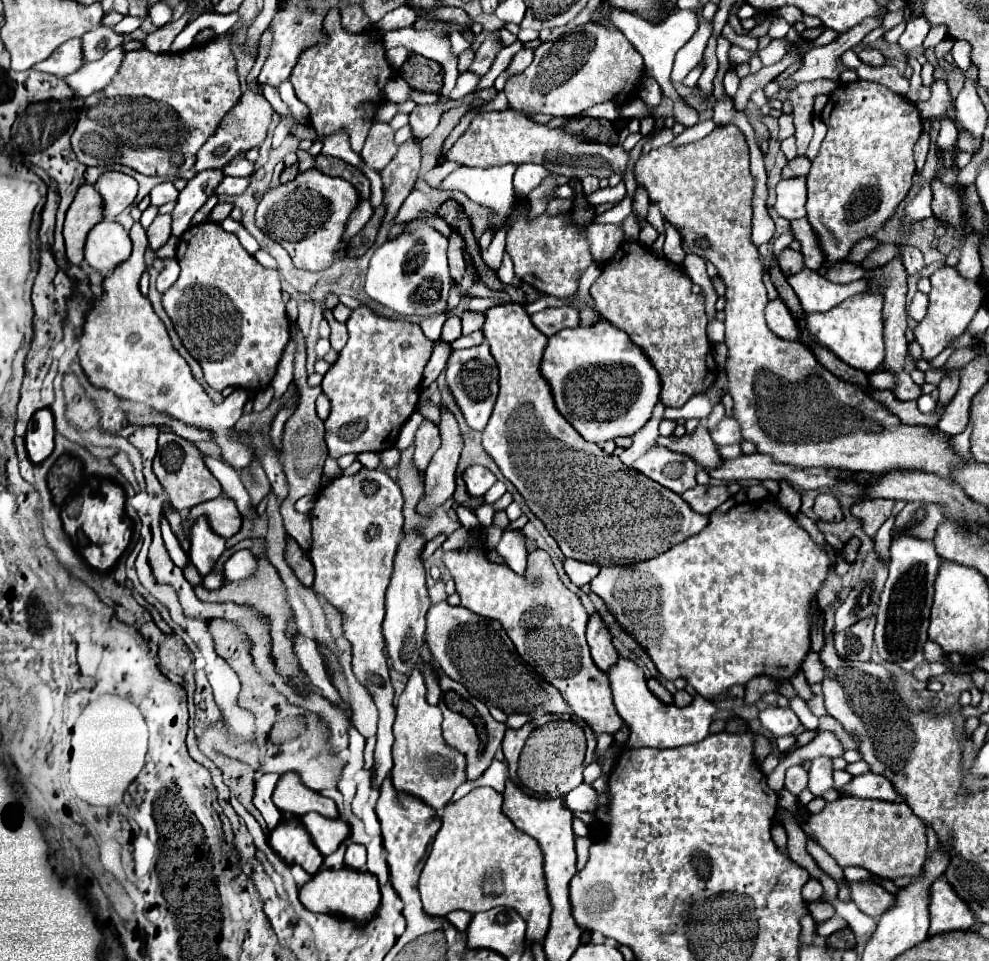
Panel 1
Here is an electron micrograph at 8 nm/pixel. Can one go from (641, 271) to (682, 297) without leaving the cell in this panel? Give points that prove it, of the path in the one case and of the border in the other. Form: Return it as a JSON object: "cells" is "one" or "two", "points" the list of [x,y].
{"cells":"one","points":[[665,272]]}

